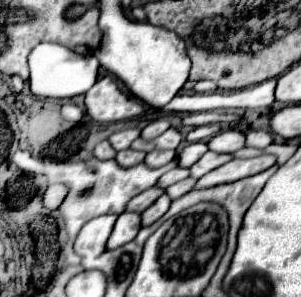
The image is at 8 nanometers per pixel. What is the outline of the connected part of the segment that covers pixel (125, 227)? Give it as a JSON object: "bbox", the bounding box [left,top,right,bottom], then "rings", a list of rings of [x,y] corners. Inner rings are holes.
{"bbox":[107,213,141,249],"rings":[[[121,213],[117,223],[115,223],[115,229],[109,237],[109,243],[107,243],[107,249],[117,249],[129,241],[133,241],[137,237],[141,229],[141,213]]]}

